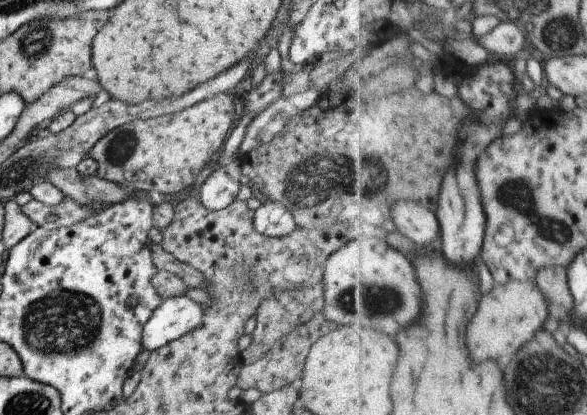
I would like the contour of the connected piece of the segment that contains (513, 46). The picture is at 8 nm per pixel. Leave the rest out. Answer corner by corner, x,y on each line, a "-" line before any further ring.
505,22
497,26
491,34
478,37
473,34
479,44
495,56
517,56
521,50
525,50
527,34
521,29
520,22

